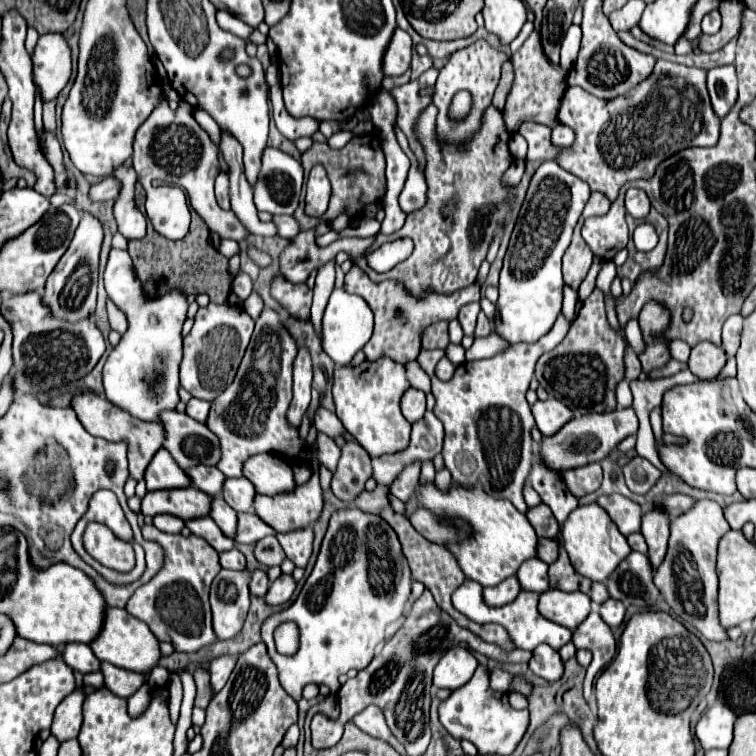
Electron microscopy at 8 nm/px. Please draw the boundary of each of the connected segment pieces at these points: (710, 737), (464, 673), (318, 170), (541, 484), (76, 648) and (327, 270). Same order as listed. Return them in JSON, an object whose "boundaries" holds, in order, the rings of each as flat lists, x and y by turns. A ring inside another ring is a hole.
{"boundaries":[[[718,702,712,708,708,708,694,730,704,750,728,748,732,744,732,726,736,718,738,716,724,702]],[[462,646,450,648,434,668,434,686,456,690,472,678,472,674,476,672,476,666,478,666,478,660,470,650]],[[314,166,308,178,308,194,306,194,306,214,322,216,328,208,330,200,330,182,322,166]],[[536,458,532,464,532,472,530,472,530,482,534,486,534,490,540,494,542,502,550,506,550,510,554,512,556,520,562,524,566,520,566,516,578,508,578,498,574,498,562,476,554,470,548,470,540,464,540,460]],[[68,644,64,646,60,658,72,668,78,670,82,674,88,672,98,672,100,670,100,660,96,660,96,656,92,654,92,648,88,644]],[[334,262,320,268,320,272,316,276,314,302,312,302,312,322,314,322,314,328,316,328,318,334,322,332,320,322,322,322,322,314,324,314,324,308,328,304,328,298,330,298,332,290,334,290]]]}

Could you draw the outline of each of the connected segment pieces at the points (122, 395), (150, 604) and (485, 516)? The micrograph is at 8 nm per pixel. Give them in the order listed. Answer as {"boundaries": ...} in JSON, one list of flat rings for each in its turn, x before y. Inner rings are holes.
{"boundaries":[[[112,248,108,258,104,286,108,298,128,318,128,330,104,364,106,398,134,418,160,422,160,414,164,410,174,410,180,402,178,372,182,362,182,324,188,314,186,294,176,288,160,298,144,298,144,286,136,280,130,254,116,248]],[[144,524,142,534,146,540,156,540,162,544,166,550,166,562,164,570,132,594,126,610,146,622,160,642,170,642,178,652,196,652,210,646,218,640,212,630,212,612,208,602,210,584,222,568,218,562,218,552,212,550,204,538,196,538,194,534,166,534,156,530,152,524]],[[418,486,416,498,420,504,436,514,444,516,460,516,470,522,474,536,462,544,448,544,448,550,458,558,460,568,464,570,466,578,480,582,486,586,496,586,508,576,514,576,522,562,528,558,538,556,538,536,536,530,532,530,532,524,524,514,520,514,512,502,508,500,494,500,484,492,478,490,462,490,458,486,452,486,448,494,436,490,436,486]]]}

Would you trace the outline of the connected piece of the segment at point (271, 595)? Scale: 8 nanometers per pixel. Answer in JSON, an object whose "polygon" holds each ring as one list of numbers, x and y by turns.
{"polygon":[[280,576,270,588,268,588,268,594,264,596,264,600,268,602,268,606,280,606,280,604,286,604,290,600,290,596,294,594,294,588,296,588,296,582,292,576]]}

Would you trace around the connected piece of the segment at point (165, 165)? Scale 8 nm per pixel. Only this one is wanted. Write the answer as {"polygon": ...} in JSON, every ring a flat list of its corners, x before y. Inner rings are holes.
{"polygon":[[164,100,156,110,148,116,148,120,138,128,134,138,134,170,138,174,138,182,148,188,154,180,164,184,178,184,190,198,192,208,204,218,208,228,222,238,230,238,236,242,246,240,250,234,244,230,244,224,236,220,232,212,222,210,216,204,216,196,212,192,214,180,220,174,220,150,218,144,204,134,204,128,194,120,192,106,188,102,180,102,178,110,170,110,168,102]]}

